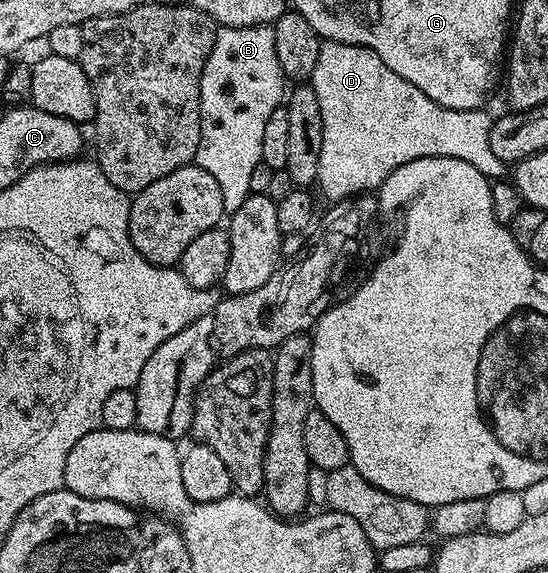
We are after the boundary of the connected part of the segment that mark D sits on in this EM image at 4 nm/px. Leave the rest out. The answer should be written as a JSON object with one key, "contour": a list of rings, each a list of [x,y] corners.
{"contour":[[[323,41],[320,47],[320,56],[316,58],[316,71],[312,71],[309,84],[313,85],[316,91],[316,99],[320,99],[320,119],[324,119],[324,143],[320,147],[320,171],[317,184],[322,185],[323,191],[331,197],[329,199],[331,202],[337,203],[359,195],[369,194],[371,191],[381,190],[384,179],[388,179],[388,175],[392,175],[392,171],[396,171],[396,167],[404,167],[404,163],[412,163],[412,159],[424,159],[425,157],[464,159],[468,163],[472,163],[476,167],[476,171],[480,171],[485,177],[498,179],[503,176],[504,163],[492,155],[492,143],[490,142],[490,132],[494,126],[495,118],[489,117],[485,108],[449,109],[428,99],[428,95],[424,95],[424,91],[420,91],[420,87],[412,87],[412,83],[400,79],[400,75],[396,75],[396,71],[389,69],[380,59],[380,55],[376,55],[371,49],[339,41]]]}

